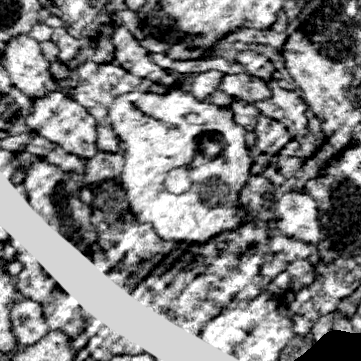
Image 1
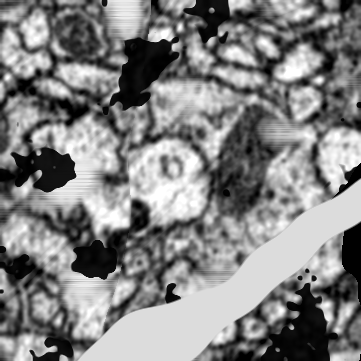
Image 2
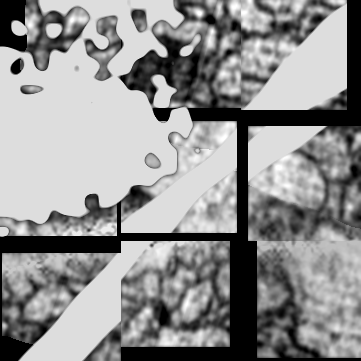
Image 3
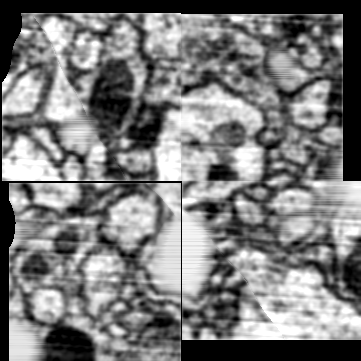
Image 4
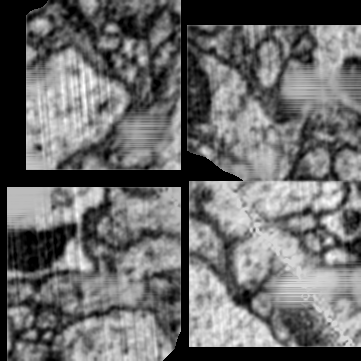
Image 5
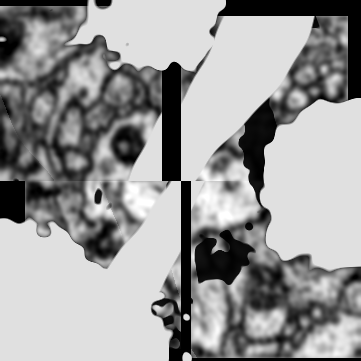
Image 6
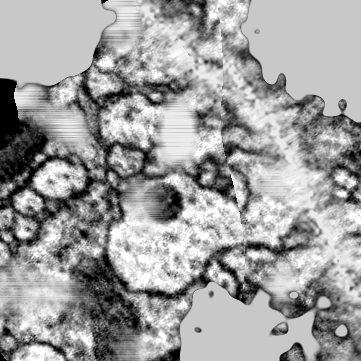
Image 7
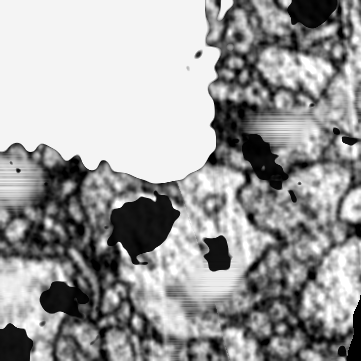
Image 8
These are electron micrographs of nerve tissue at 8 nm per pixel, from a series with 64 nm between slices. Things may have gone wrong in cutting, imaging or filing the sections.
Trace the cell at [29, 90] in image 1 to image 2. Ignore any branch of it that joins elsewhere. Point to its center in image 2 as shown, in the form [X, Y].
[27, 66]

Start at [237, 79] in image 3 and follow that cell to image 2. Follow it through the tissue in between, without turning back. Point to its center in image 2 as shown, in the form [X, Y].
[102, 83]

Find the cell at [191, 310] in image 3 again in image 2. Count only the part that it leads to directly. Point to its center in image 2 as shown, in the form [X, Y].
[22, 235]

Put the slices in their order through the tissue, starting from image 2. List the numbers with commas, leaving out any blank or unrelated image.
2, 7, 6, 1, 4, 8, 5, 3

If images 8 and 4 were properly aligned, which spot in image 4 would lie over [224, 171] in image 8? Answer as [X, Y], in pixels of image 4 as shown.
[158, 118]

